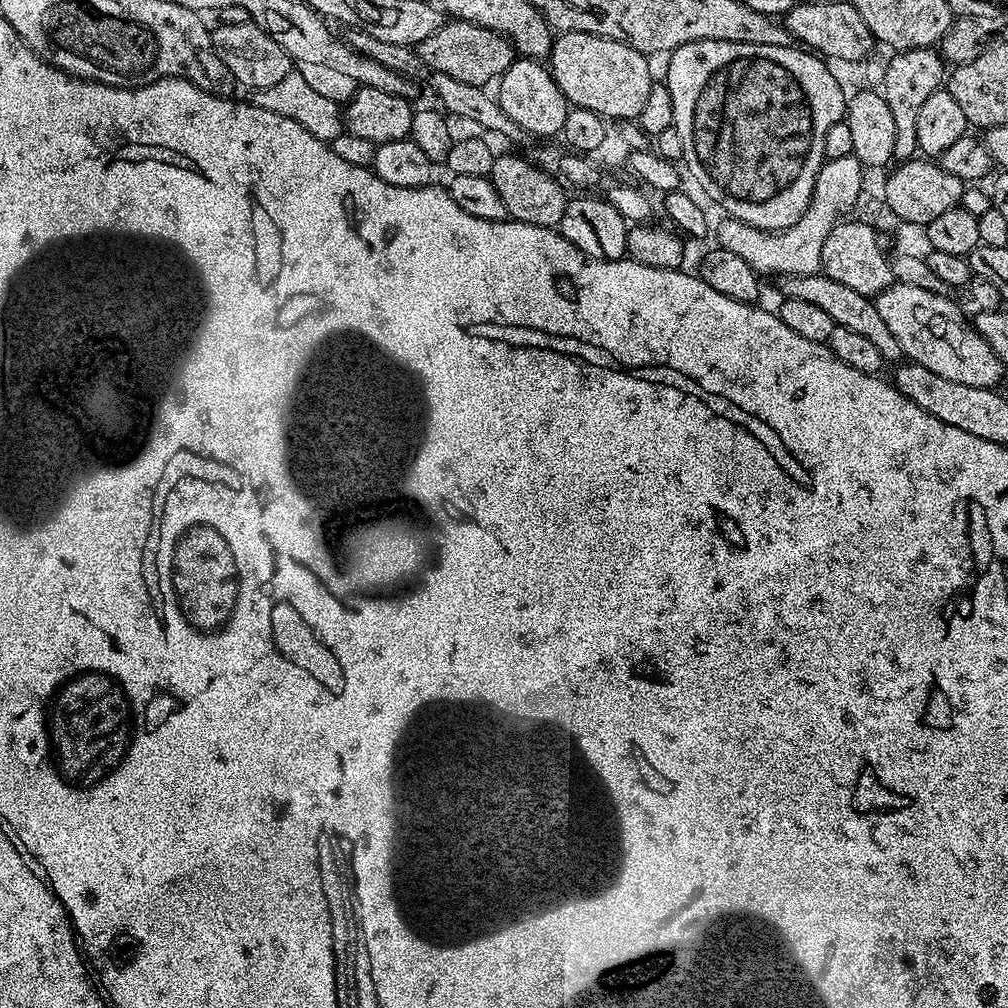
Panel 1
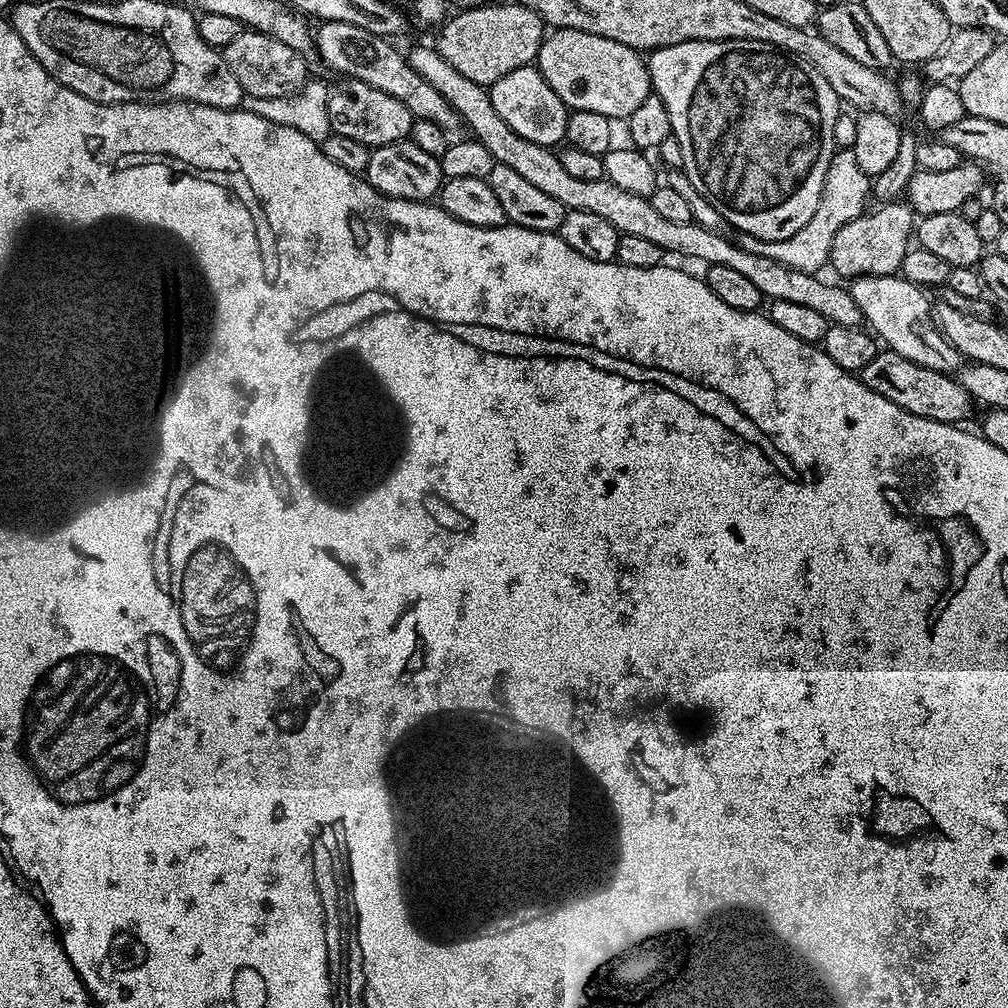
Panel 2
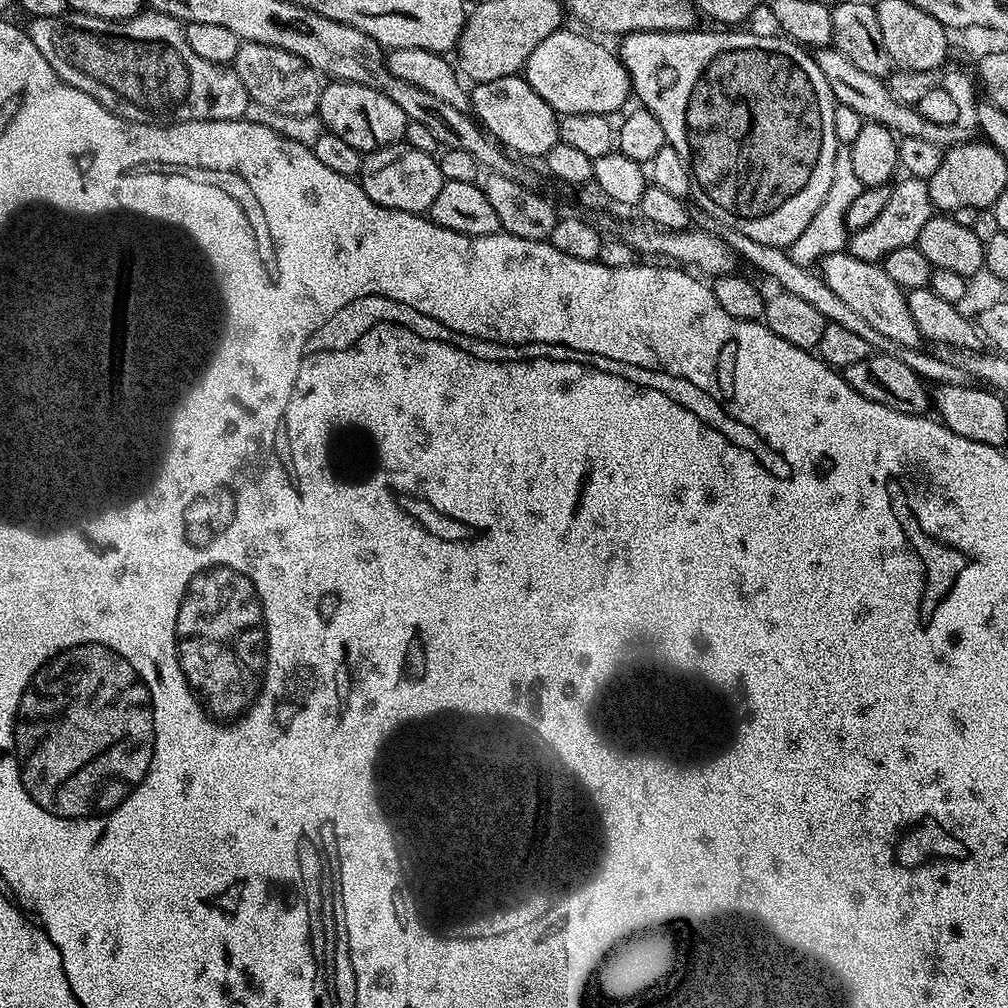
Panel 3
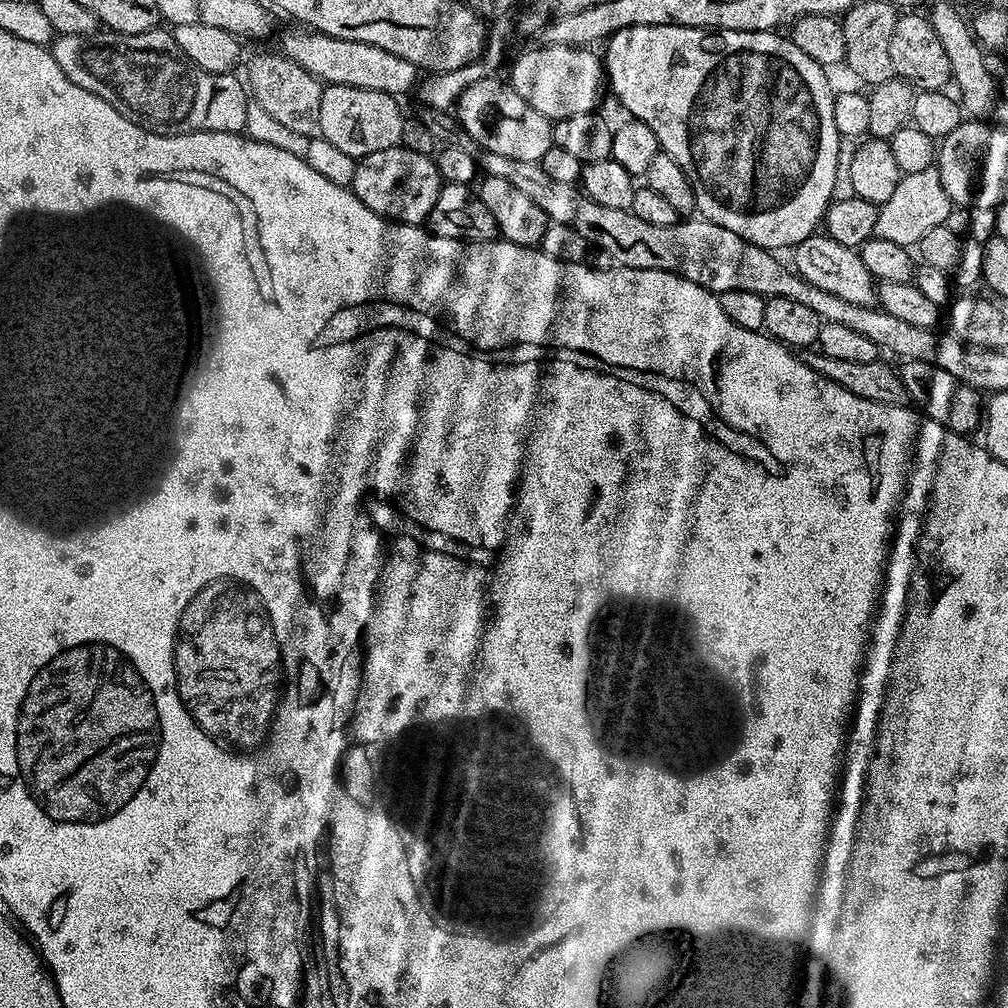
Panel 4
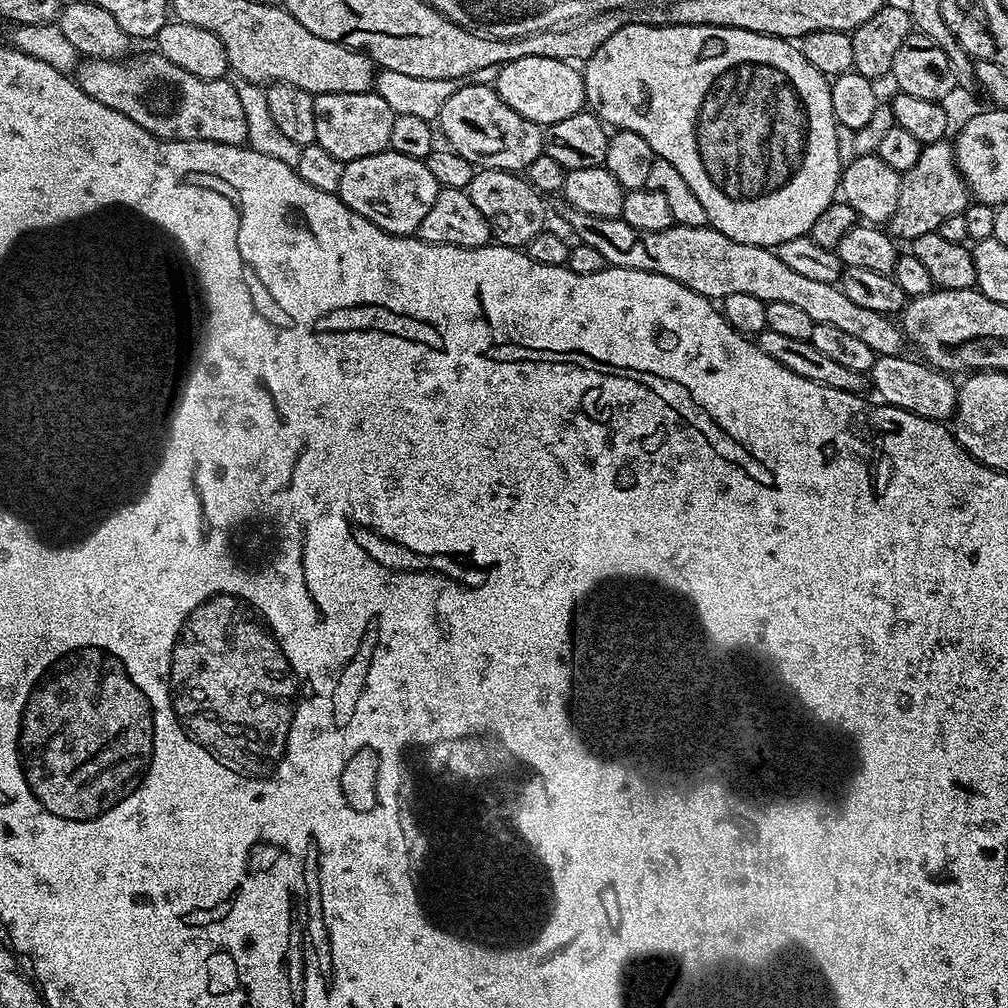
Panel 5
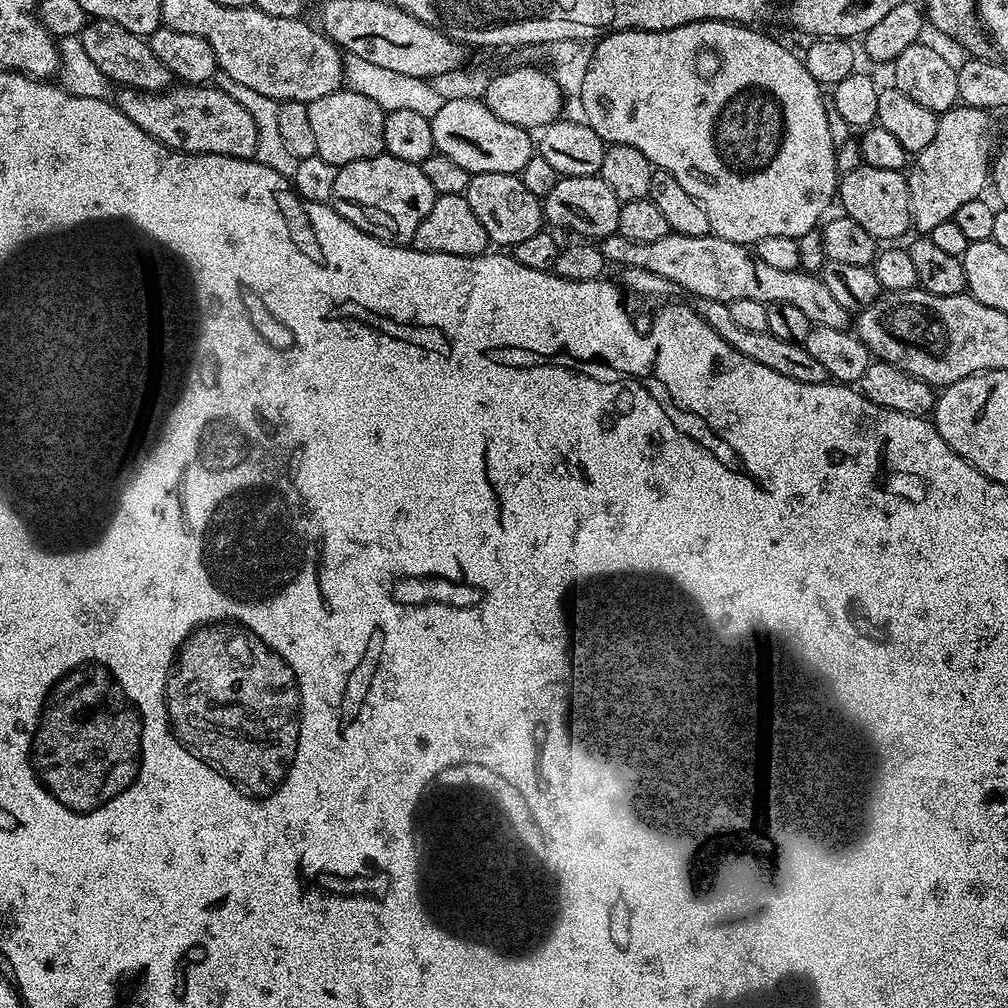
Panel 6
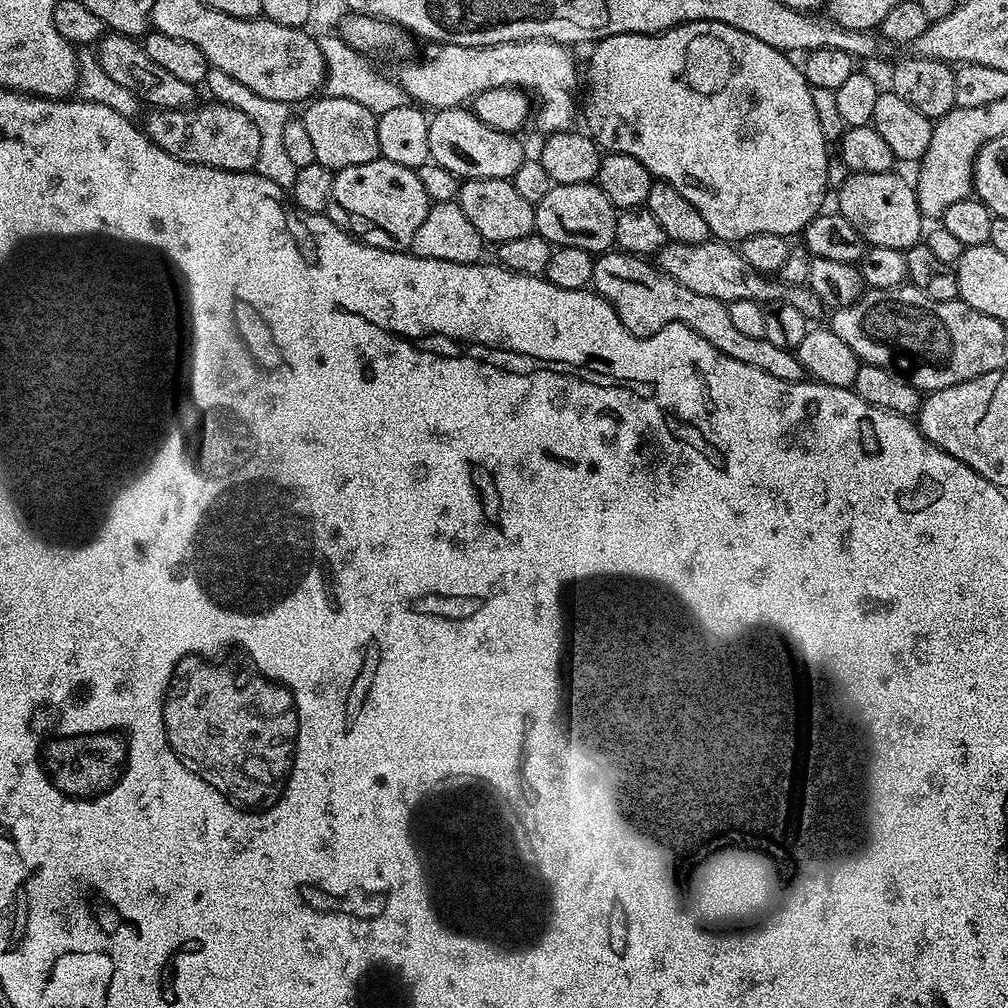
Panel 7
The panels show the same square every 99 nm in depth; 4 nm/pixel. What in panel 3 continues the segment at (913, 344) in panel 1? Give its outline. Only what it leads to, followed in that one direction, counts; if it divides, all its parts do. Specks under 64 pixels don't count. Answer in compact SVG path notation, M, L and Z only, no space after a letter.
M847 250L830 252L819 261L818 273L830 290L842 298L859 317L878 330L879 334L884 334L904 348L921 347L922 337L918 326L914 324L914 318L910 318L905 289L894 283L890 274L886 274L879 263L862 262L862 258L854 258Z

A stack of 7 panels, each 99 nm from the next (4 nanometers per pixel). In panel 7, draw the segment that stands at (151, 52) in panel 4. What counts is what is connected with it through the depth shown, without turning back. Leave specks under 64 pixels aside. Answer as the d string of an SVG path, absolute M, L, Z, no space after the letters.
M207 103L195 110L178 108L149 111L146 123L148 137L159 148L166 150L166 154L182 162L231 172L253 171L258 162L258 146L262 146L262 138L258 138L258 126L254 126L254 122L250 122L250 118L246 118L246 114L234 106Z

